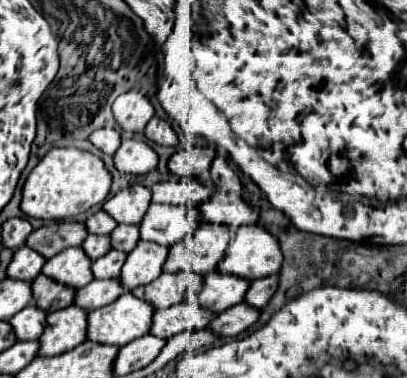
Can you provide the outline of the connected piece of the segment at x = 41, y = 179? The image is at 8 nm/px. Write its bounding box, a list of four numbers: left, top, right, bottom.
[20,147,112,221]

